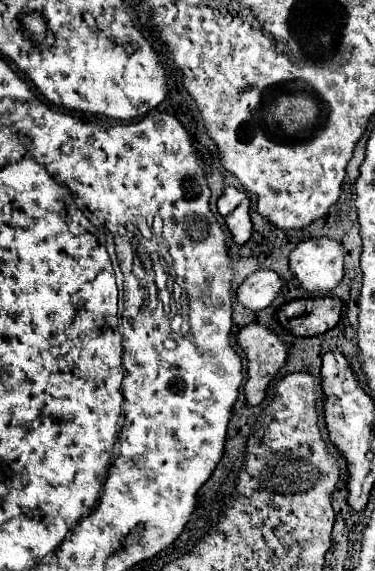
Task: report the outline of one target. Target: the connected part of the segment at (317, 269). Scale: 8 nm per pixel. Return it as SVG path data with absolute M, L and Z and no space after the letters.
M331 238L299 242L289 254L289 270L307 292L331 292L343 278L343 248Z

